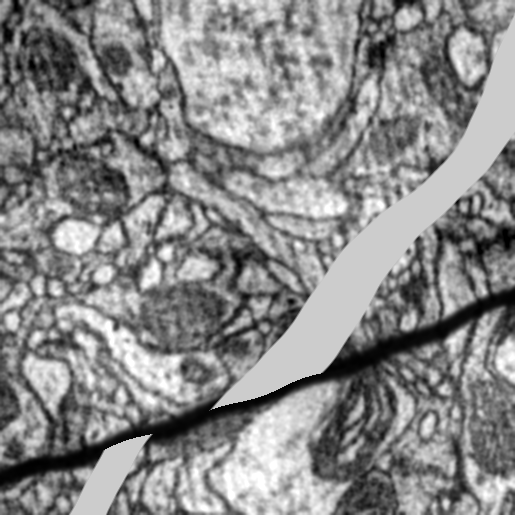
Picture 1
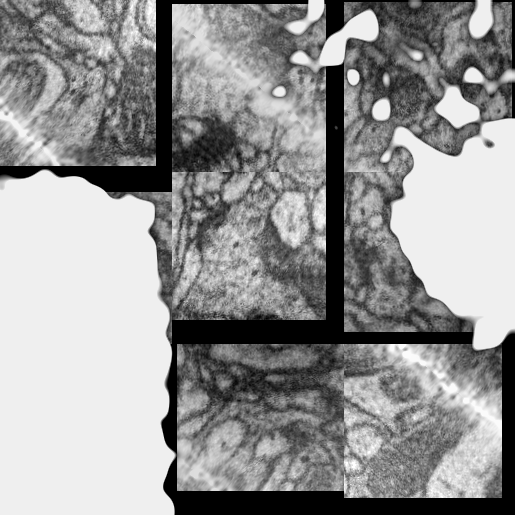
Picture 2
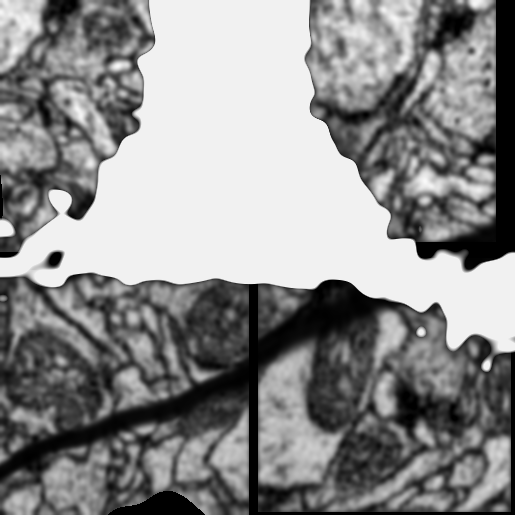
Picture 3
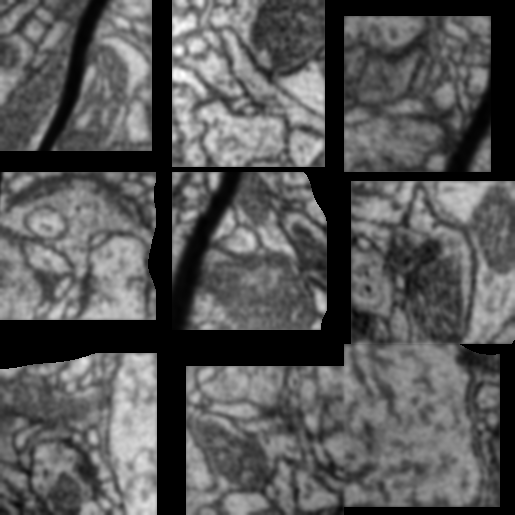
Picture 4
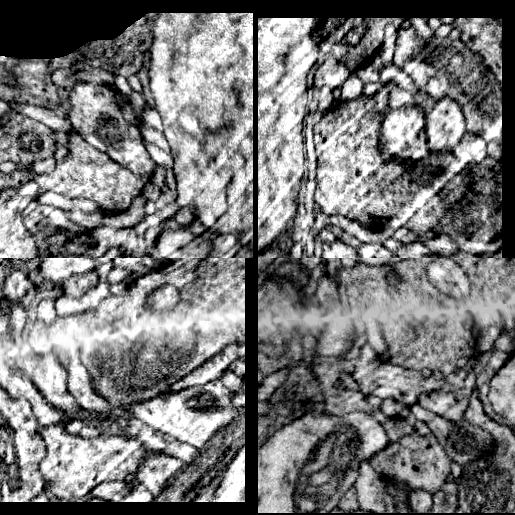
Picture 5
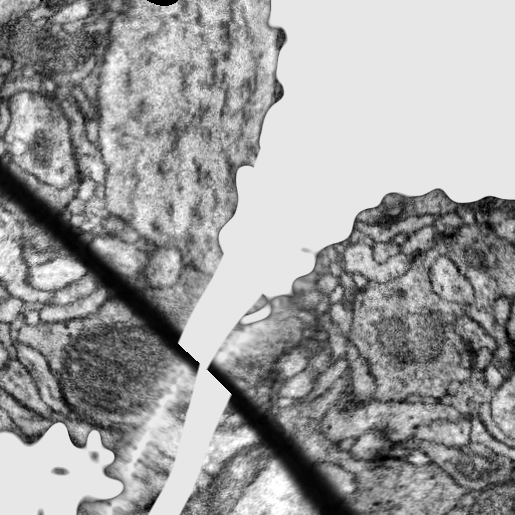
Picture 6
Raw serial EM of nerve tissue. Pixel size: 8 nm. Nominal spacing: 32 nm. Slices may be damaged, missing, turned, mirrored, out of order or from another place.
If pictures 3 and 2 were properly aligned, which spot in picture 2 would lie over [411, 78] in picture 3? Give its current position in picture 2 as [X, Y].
[176, 282]

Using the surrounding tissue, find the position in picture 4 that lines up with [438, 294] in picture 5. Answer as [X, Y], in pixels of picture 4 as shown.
[32, 239]

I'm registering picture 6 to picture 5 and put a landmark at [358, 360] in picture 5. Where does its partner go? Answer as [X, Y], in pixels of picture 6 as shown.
[331, 400]

